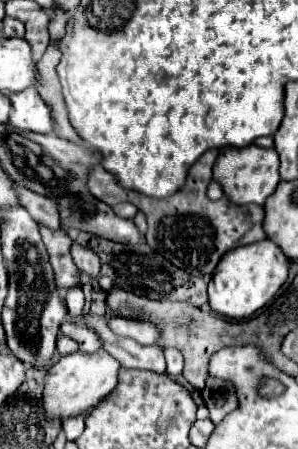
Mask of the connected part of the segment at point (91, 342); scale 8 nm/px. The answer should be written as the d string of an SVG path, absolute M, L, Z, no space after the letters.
M65 322L61 326L63 334L73 338L79 344L81 352L95 352L101 350L101 342L99 342L99 334L95 334L95 330L91 330L89 326L81 326L81 324L73 324L73 322Z

